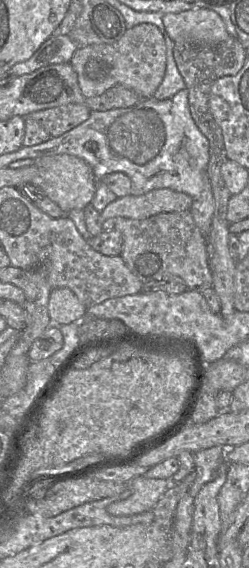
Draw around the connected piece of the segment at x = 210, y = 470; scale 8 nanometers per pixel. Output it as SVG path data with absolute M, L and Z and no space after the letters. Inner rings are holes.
M214 446L196 452L196 478L189 489L189 494L195 497L203 485L217 477L221 465L226 461L225 453L226 448L222 446Z

